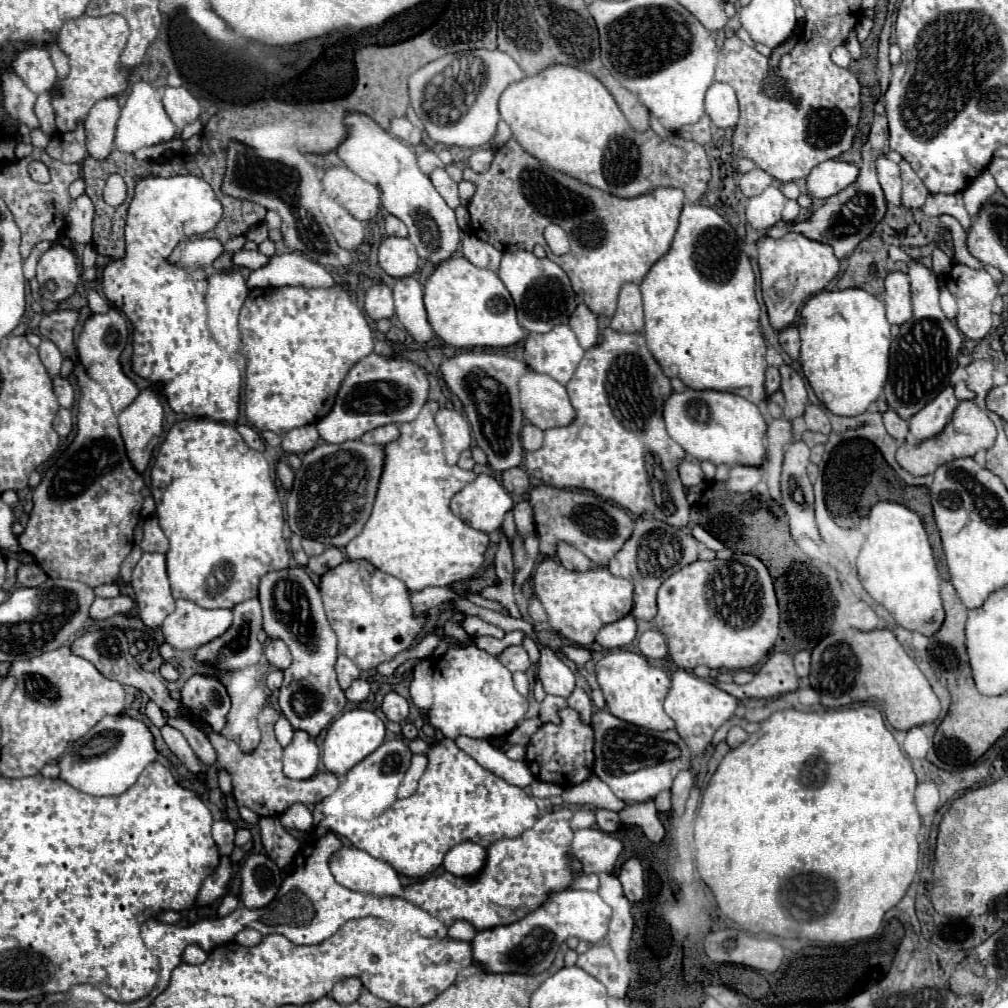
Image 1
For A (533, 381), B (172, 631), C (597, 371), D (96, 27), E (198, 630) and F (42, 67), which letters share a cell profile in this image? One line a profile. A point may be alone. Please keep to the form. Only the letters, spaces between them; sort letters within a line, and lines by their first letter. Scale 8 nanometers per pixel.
A
B E
C
D
F

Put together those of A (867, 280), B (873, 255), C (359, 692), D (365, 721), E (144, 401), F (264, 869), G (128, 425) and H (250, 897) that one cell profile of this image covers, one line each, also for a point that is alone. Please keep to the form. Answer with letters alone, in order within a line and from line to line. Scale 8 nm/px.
A B
C
D
E G
F H

